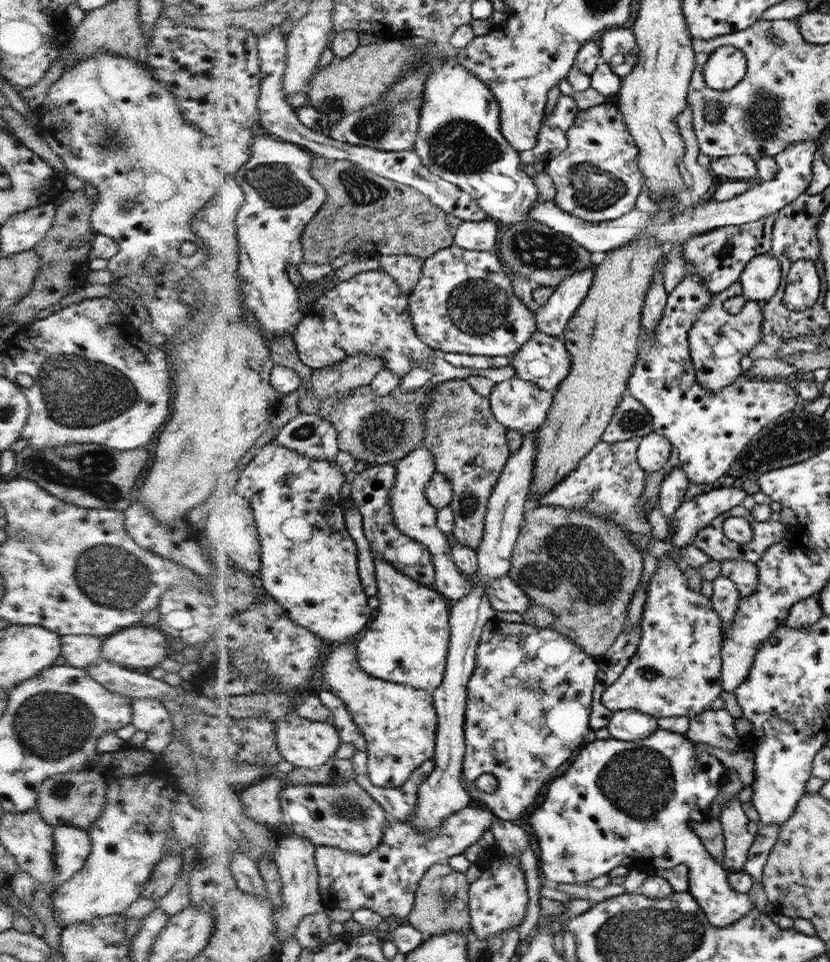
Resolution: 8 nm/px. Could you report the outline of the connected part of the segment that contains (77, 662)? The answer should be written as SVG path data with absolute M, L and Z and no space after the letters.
M68 634L61 636L61 655L67 660L67 664L76 668L87 668L90 663L101 659L101 644L103 638L91 634Z

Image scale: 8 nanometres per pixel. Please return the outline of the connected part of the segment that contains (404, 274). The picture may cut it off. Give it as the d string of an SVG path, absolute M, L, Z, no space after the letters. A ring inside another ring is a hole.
M384 255L380 261L380 268L399 282L402 292L412 296L422 279L425 260L413 255Z

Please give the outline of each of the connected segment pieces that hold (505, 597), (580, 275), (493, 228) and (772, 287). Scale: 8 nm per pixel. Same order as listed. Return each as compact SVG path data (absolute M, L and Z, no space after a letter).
M509 576L492 579L483 588L493 609L500 612L527 611L531 599Z
M590 263L588 267L570 275L555 287L550 299L542 307L537 307L535 312L538 331L560 338L564 336L569 321L589 295L594 272L596 272L596 265Z
M495 220L464 221L456 230L456 245L466 250L492 251L503 226Z
M770 253L755 257L741 274L740 285L744 287L746 301L766 302L774 297L781 287L782 268Z

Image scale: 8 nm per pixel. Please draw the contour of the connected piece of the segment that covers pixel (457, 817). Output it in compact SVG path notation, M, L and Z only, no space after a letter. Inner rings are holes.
M474 802L464 810L453 814L439 829L421 831L418 827L391 819L385 826L385 837L382 846L374 850L374 854L360 855L346 852L334 846L322 846L316 853L317 864L321 870L321 893L325 899L325 907L329 910L342 908L346 910L370 909L387 916L398 916L401 921L407 921L417 904L418 889L421 888L422 879L434 865L448 862L454 856L465 854L470 846L476 845L481 836L488 830L496 817L490 809L480 807Z

